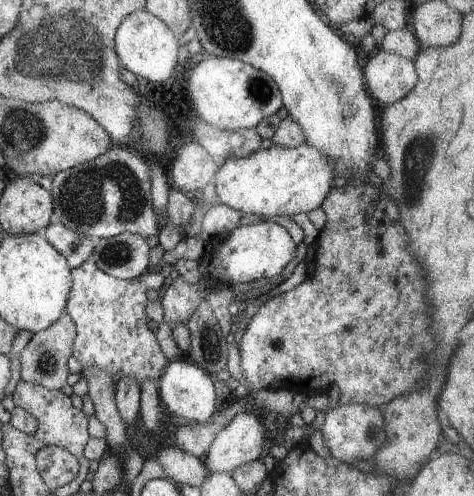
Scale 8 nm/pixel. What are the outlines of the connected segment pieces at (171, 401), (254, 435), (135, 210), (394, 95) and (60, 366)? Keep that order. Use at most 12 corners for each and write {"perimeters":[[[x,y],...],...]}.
{"perimeters":[[[179,358],[157,382],[168,416],[216,412],[215,378]],[[236,414],[203,458],[208,474],[259,460],[266,427]],[[114,146],[52,180],[51,223],[159,236],[145,159]],[[387,51],[368,60],[365,88],[377,108],[416,86],[413,61]],[[66,313],[20,352],[20,380],[67,384],[76,324]]]}

